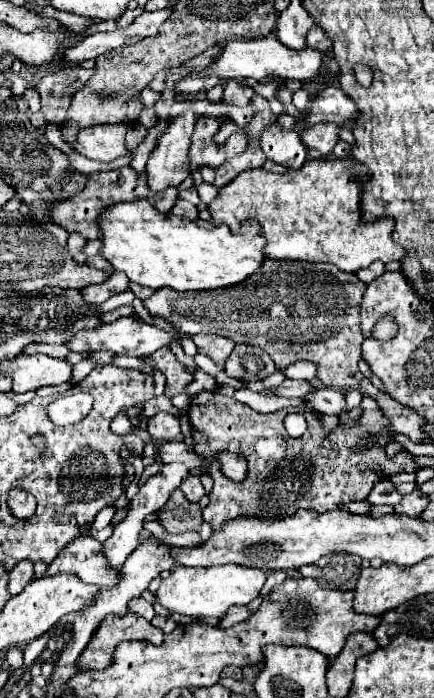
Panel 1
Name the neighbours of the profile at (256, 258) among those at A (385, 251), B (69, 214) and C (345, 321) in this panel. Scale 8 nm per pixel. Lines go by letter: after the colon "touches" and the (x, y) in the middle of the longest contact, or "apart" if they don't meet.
A: touches (239, 227)
B: touches (127, 201)
C: touches (236, 284)

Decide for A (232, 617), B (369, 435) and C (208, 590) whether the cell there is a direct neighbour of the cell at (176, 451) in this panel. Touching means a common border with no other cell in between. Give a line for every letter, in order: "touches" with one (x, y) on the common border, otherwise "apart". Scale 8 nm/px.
A: apart
B: touches (199, 453)
C: apart

